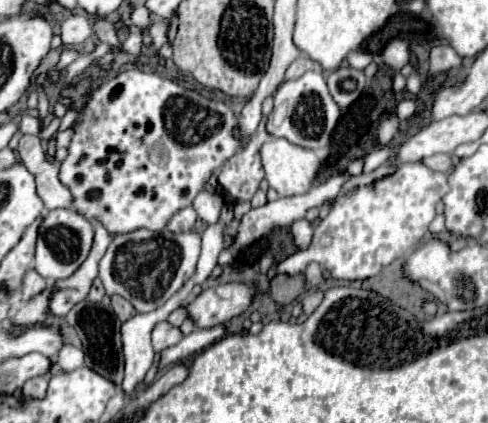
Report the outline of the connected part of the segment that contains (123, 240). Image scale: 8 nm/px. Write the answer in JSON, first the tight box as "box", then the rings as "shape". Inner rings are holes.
{"box":[100,229,200,313],"shape":[[[196,229],[172,235],[170,231],[130,231],[116,235],[100,261],[100,279],[108,295],[120,295],[134,305],[138,313],[162,307],[194,273],[200,255],[200,233]]]}

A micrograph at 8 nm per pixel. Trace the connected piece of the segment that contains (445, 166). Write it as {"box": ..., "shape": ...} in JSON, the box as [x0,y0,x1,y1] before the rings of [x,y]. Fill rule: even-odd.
{"box":[422,155,454,173],"shape":[[[432,155],[428,159],[422,161],[424,165],[428,165],[430,169],[434,171],[442,171],[442,173],[450,173],[454,169],[454,163],[452,163],[452,155]]]}

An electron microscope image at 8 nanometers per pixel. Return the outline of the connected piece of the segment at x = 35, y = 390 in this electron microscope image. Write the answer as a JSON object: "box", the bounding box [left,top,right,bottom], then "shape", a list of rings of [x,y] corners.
{"box":[22,377,48,399],"shape":[[[34,377],[34,379],[26,381],[24,387],[22,387],[24,395],[30,397],[30,399],[44,399],[46,389],[48,389],[48,379],[46,377]]]}

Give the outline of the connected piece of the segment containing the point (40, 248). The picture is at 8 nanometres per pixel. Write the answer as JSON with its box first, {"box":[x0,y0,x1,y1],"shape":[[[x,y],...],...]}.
{"box":[36,209,94,279],"shape":[[[54,209],[48,211],[40,225],[36,243],[36,271],[46,279],[68,279],[86,261],[94,239],[94,225],[84,215],[74,209]]]}

